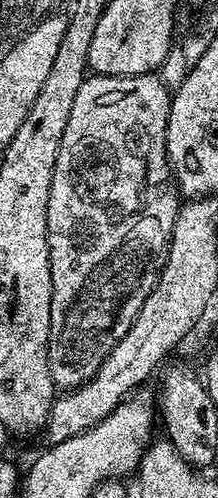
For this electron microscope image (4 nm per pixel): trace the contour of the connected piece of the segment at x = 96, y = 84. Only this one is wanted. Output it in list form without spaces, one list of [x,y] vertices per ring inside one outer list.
[[[91,74],[84,79],[83,85],[77,90],[77,98],[73,98],[73,110],[69,110],[69,122],[65,126],[65,134],[59,143],[59,153],[55,159],[55,168],[51,171],[51,185],[49,186],[49,206],[47,207],[47,245],[49,246],[49,266],[51,267],[51,325],[49,326],[49,342],[47,343],[47,357],[49,358],[49,370],[55,383],[56,389],[74,390],[82,387],[85,378],[90,377],[100,368],[111,351],[119,345],[129,334],[129,330],[135,324],[137,314],[145,306],[145,298],[154,290],[155,284],[159,281],[159,274],[162,272],[165,262],[167,261],[167,251],[171,249],[171,235],[175,220],[179,217],[181,207],[181,193],[175,183],[175,177],[171,170],[171,165],[167,159],[167,123],[169,122],[169,110],[171,109],[172,93],[167,92],[167,88],[158,80],[158,75],[148,74],[145,76],[100,76]]]

